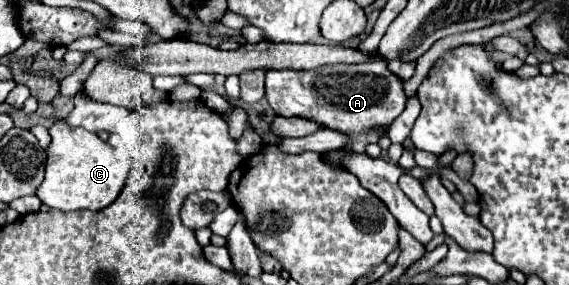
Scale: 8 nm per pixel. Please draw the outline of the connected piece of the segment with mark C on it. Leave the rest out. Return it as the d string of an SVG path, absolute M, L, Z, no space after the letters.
M58 119L50 127L52 143L46 149L46 175L36 195L48 207L62 211L76 209L92 209L100 211L116 201L130 173L130 161L122 161L116 157L114 147L102 141L96 133L84 131L80 127L72 127L66 119Z

